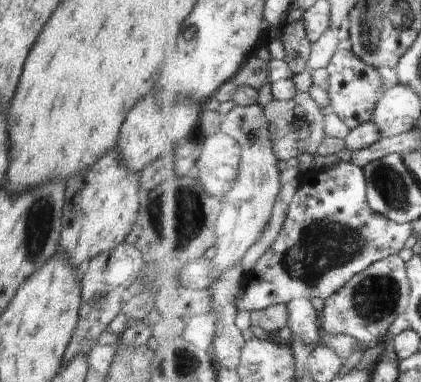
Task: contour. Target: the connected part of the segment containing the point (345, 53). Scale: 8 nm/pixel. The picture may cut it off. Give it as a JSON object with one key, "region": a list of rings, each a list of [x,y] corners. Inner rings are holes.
{"region":[[[353,49],[338,50],[332,63],[327,67],[329,72],[331,110],[335,111],[351,130],[361,127],[366,122],[373,121],[377,105],[386,95],[386,84],[378,68],[366,64]]]}

